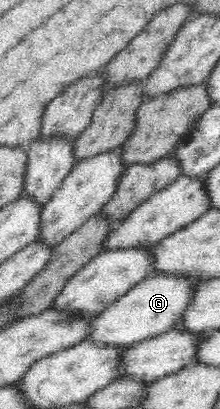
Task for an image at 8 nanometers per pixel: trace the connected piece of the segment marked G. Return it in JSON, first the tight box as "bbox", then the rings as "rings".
{"bbox":[83,274,195,348],"rings":[[[153,274],[143,278],[103,311],[93,315],[86,325],[87,333],[83,340],[99,346],[120,348],[168,332],[173,329],[174,323],[189,301],[195,282],[184,277]]]}

